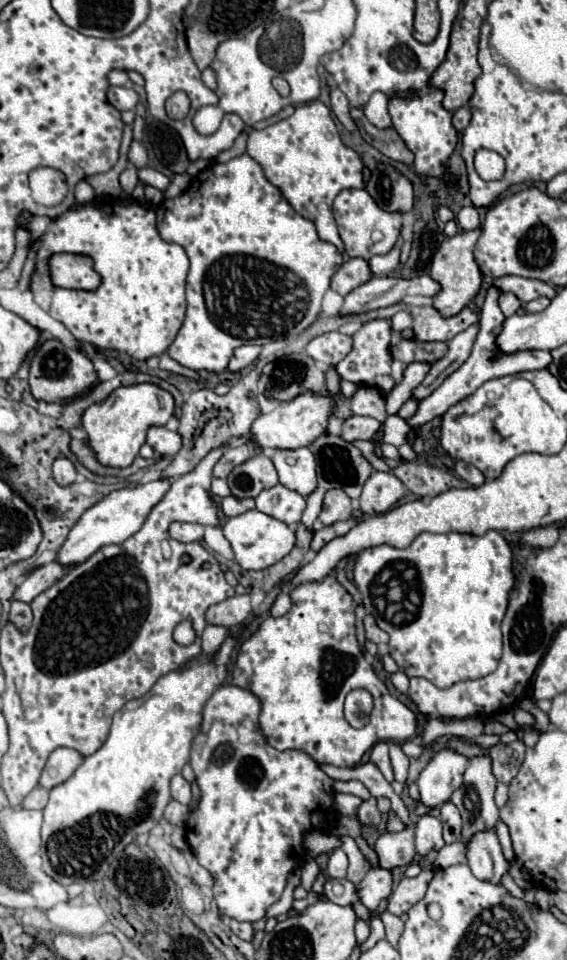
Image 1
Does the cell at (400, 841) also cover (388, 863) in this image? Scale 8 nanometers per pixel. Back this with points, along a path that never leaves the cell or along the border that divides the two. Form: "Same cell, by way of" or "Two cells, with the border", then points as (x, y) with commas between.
Same cell, by way of (392, 851)

